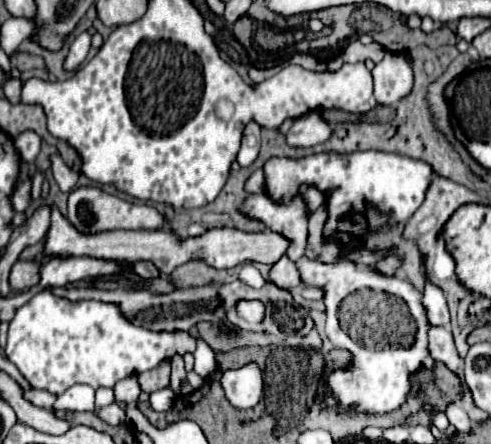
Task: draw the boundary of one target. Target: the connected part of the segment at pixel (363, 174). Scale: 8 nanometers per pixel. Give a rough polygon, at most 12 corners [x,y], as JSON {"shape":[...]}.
{"shape":[[375,150],[265,164],[267,194],[331,188],[329,218],[367,198],[393,222],[425,200],[433,168]]}

